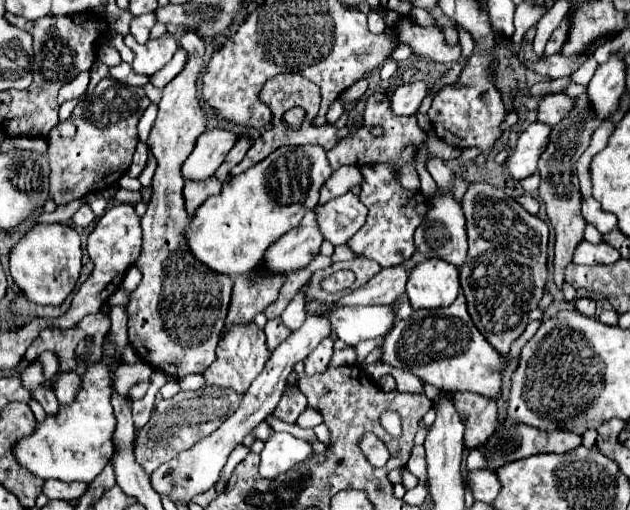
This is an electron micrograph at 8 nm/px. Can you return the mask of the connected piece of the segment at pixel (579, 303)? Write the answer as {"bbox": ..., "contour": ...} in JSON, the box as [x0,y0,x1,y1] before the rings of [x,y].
{"bbox":[575,297,595,317],"contour":[[[581,297],[575,301],[575,309],[587,317],[593,317],[595,315],[595,301],[589,299],[589,297]]]}

